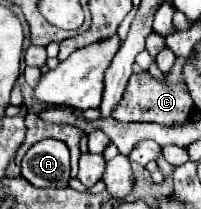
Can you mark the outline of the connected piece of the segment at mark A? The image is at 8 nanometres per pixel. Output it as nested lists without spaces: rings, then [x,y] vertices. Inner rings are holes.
[[[41,140],[21,162],[21,176],[37,188],[65,188],[69,182],[69,148],[65,142]]]

